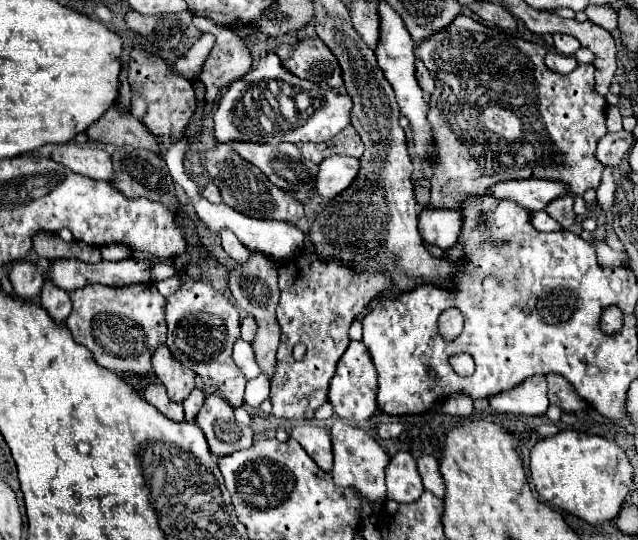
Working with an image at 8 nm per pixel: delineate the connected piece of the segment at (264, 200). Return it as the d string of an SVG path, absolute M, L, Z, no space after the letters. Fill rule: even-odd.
M215 144L205 152L205 170L217 184L223 202L249 218L281 220L289 224L295 224L299 218L303 218L303 204L271 184L259 168L255 168L247 160L241 160L241 156L237 156L237 152L229 144Z

